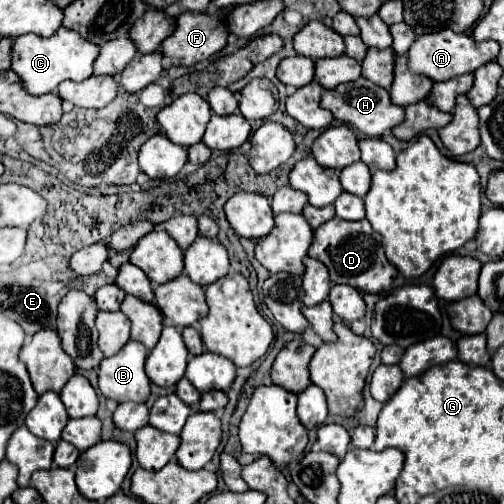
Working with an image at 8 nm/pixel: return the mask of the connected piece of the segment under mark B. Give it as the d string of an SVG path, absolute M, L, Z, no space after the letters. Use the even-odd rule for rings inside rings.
M128 341L116 355L106 357L98 371L98 387L104 397L118 403L144 403L150 395L150 379L144 371L148 349L138 341Z

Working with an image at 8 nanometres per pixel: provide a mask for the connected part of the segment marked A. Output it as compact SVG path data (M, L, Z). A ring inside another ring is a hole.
M444 29L438 33L416 37L416 41L412 43L412 47L408 51L408 65L410 65L410 71L422 73L422 75L430 77L432 81L448 81L448 79L460 77L464 73L474 73L484 63L494 61L498 51L500 51L500 45L496 41L478 43L466 33L454 33L450 29Z

